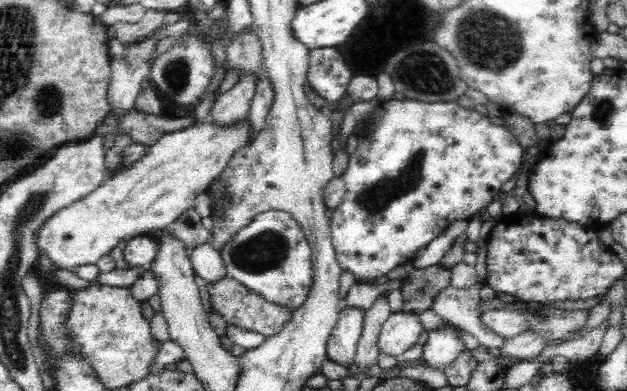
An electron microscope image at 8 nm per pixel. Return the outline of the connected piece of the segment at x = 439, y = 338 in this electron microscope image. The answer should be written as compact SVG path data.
M449 325L447 330L429 331L429 338L421 353L425 366L443 370L459 357L459 353L463 353L465 346L453 329L454 327Z

